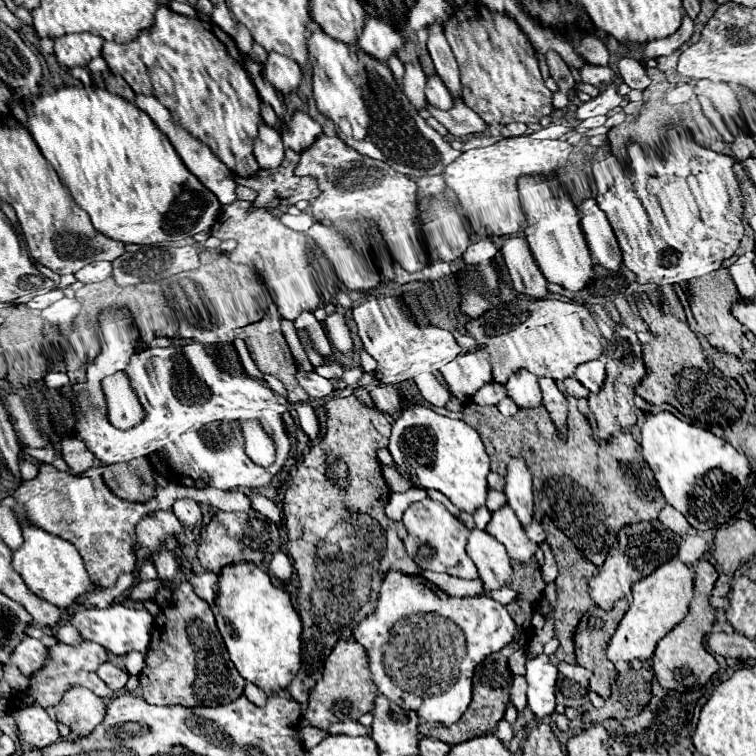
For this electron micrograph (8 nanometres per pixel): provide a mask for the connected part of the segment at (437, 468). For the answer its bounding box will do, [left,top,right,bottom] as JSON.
[388,404,490,514]

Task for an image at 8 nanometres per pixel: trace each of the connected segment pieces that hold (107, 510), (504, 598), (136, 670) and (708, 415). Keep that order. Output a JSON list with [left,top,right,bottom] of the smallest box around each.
[[20,464,224,588],[490,588,516,604],[126,652,144,676],[634,292,746,430]]

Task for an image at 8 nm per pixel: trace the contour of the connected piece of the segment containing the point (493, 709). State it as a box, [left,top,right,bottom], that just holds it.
[426,642,518,744]

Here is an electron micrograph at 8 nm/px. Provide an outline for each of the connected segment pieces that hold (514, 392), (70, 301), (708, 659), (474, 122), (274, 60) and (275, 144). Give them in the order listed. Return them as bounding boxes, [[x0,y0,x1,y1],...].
[[506,370,542,408],[40,298,80,334],[652,560,718,692],[426,98,488,136],[264,52,302,96],[252,124,284,168]]

